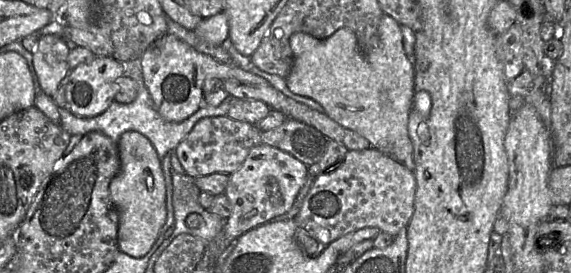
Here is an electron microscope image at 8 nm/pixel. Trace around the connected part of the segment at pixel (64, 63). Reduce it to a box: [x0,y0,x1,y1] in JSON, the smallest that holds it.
[33,34,71,97]

